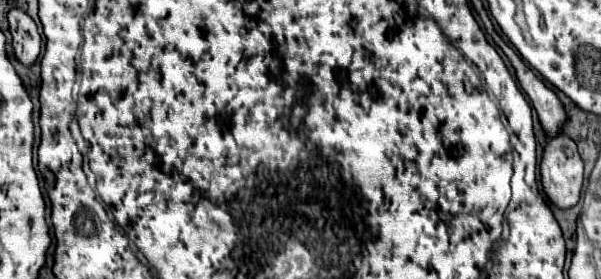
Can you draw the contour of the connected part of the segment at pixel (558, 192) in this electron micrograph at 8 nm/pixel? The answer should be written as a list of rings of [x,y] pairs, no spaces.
[[[558,135],[552,141],[548,139],[540,163],[540,175],[546,197],[558,209],[570,209],[578,203],[584,163],[570,137]]]

